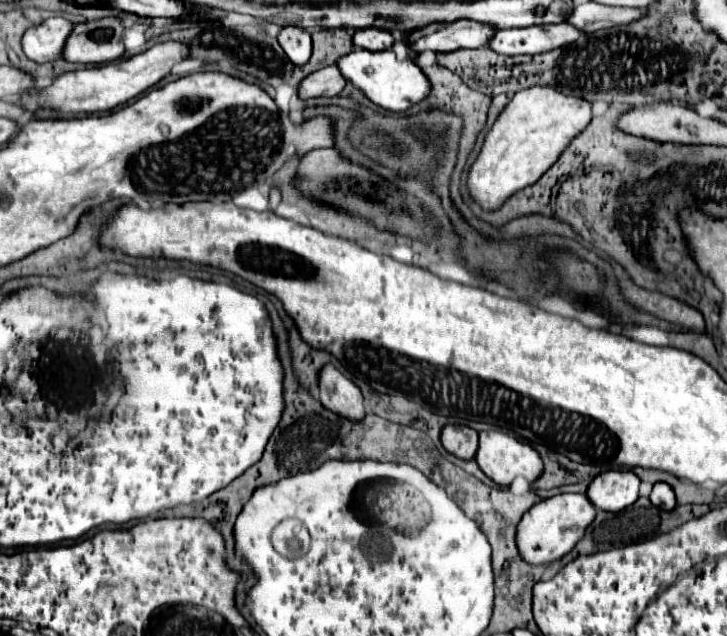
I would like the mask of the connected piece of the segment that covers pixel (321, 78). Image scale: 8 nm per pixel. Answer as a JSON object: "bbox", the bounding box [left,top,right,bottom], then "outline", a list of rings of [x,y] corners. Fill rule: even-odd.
{"bbox":[298,66,346,100],"outline":[[[328,66],[328,68],[322,68],[322,70],[306,76],[304,82],[298,84],[298,96],[302,100],[310,100],[310,98],[318,98],[318,96],[332,98],[332,96],[338,96],[344,86],[346,86],[346,80],[338,72],[338,68]]]}

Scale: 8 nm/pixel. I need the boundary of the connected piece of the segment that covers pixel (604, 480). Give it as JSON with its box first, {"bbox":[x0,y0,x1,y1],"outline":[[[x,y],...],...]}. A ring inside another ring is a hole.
{"bbox":[586,470,640,512],"outline":[[[608,470],[598,474],[588,486],[586,496],[596,502],[596,508],[620,512],[638,500],[640,478],[630,470]]]}

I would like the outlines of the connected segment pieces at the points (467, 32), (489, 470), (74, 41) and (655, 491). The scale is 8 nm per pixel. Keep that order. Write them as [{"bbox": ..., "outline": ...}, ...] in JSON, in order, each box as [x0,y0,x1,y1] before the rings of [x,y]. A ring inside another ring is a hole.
[{"bbox":[408,20,492,52],"outline":[[[458,20],[452,24],[430,24],[420,30],[414,30],[408,36],[408,44],[414,52],[452,52],[460,48],[480,48],[492,38],[492,32],[492,26],[470,20]]]},{"bbox":[476,430,542,486],"outline":[[[498,430],[480,432],[476,462],[500,486],[510,486],[516,476],[532,482],[542,472],[542,460],[532,446]]]},{"bbox":[62,18,124,64],"outline":[[[118,18],[76,24],[64,44],[62,56],[78,64],[104,64],[124,54],[124,26]]]},{"bbox":[650,482,676,510],"outline":[[[658,482],[654,484],[652,488],[652,494],[650,494],[650,500],[654,506],[662,506],[664,510],[672,510],[676,506],[676,498],[674,498],[674,490],[664,484],[664,482]]]}]

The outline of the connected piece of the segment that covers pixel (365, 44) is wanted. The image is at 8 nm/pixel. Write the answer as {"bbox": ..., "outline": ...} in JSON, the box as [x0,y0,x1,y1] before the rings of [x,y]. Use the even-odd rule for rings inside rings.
{"bbox":[352,28,394,50],"outline":[[[364,28],[364,30],[354,32],[352,44],[356,48],[366,48],[366,50],[386,50],[386,48],[390,48],[394,44],[394,38],[386,30]]]}

